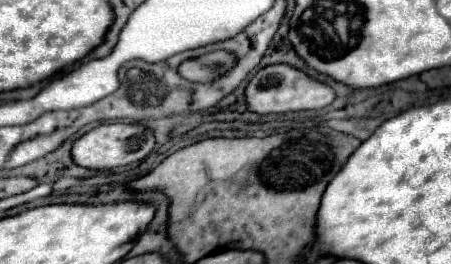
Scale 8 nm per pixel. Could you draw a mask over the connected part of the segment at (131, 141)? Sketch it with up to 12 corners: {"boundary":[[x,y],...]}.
{"boundary":[[101,124],[73,142],[81,168],[105,172],[155,146],[141,124]]}

